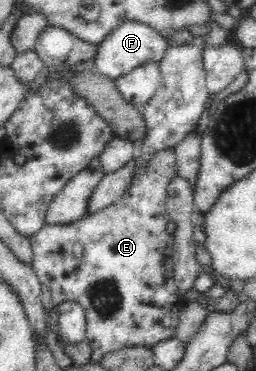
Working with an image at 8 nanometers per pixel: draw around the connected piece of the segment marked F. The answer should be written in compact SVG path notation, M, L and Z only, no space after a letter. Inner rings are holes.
M123 21L104 37L102 43L98 43L96 55L94 55L93 59L97 72L106 75L112 80L116 80L128 73L128 71L132 71L134 67L146 63L146 61L160 62L168 47L165 37L148 24Z

